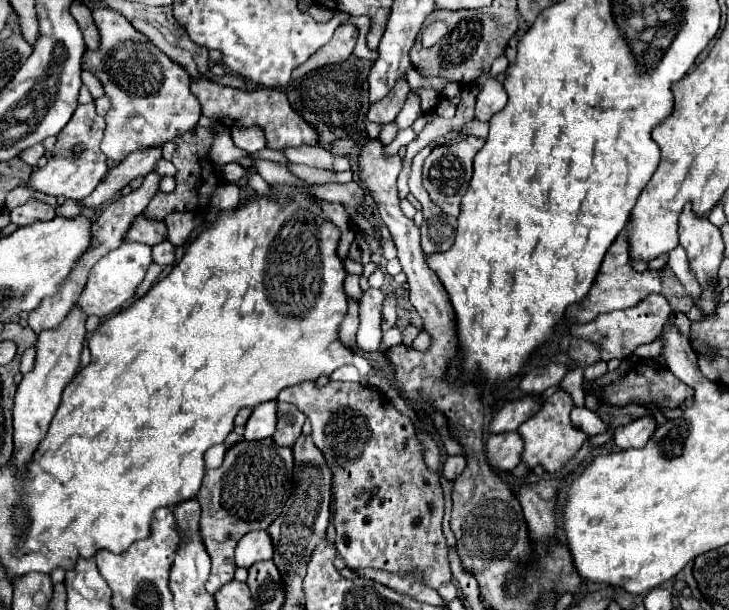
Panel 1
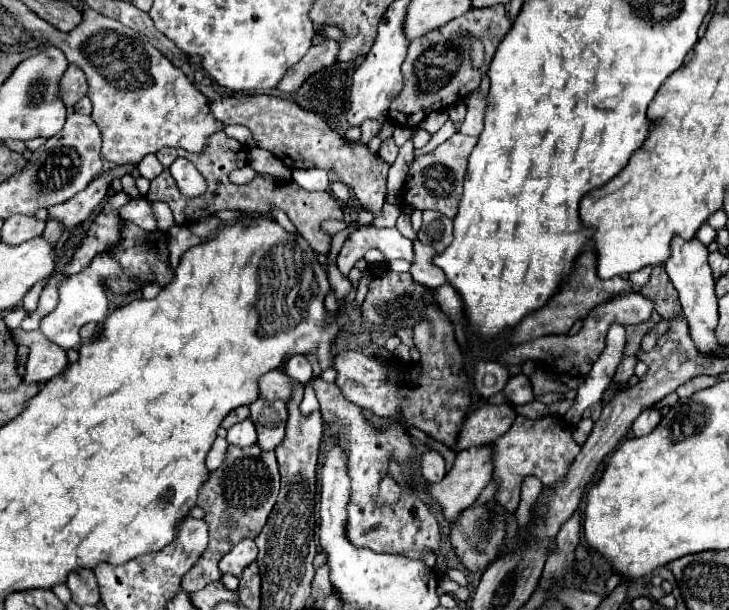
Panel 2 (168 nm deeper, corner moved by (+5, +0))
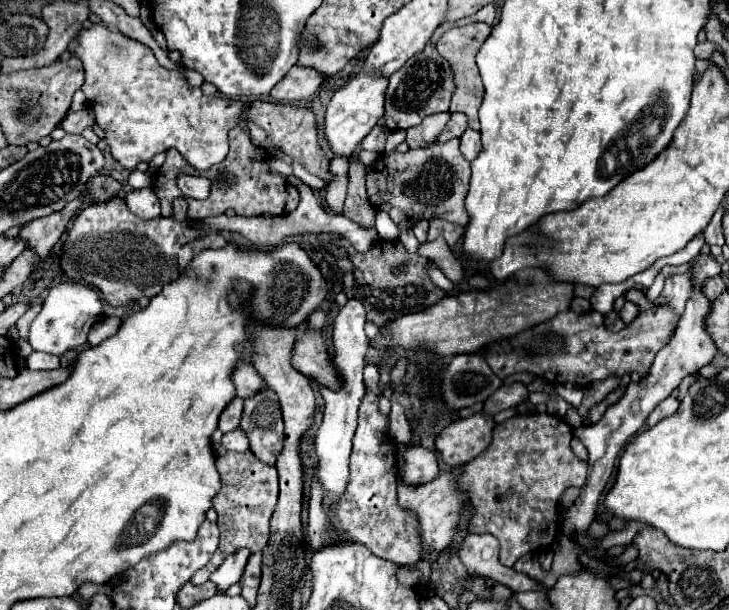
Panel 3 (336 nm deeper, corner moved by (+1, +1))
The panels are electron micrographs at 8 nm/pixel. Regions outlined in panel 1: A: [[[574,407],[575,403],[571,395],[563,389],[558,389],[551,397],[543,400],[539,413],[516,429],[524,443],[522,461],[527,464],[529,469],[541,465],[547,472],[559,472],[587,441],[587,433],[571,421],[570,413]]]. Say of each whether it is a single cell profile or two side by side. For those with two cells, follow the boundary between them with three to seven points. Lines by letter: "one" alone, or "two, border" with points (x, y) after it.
A: one

